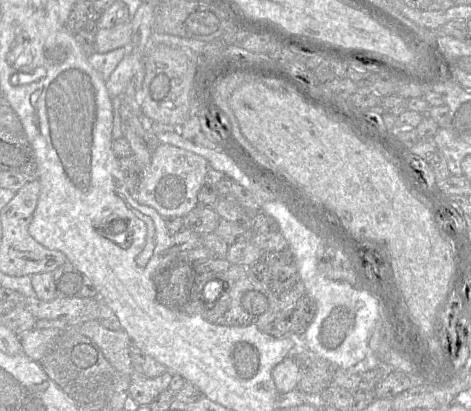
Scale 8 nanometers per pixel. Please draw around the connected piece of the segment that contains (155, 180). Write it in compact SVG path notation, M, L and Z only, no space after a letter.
M159 143L152 152L150 163L142 169L142 178L135 191L135 200L154 208L164 219L184 217L197 206L197 194L204 184L209 162L193 152Z

